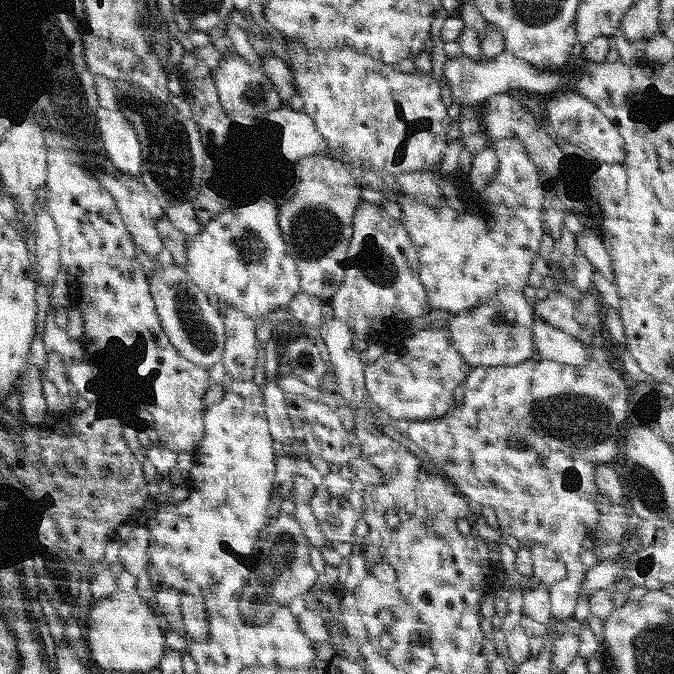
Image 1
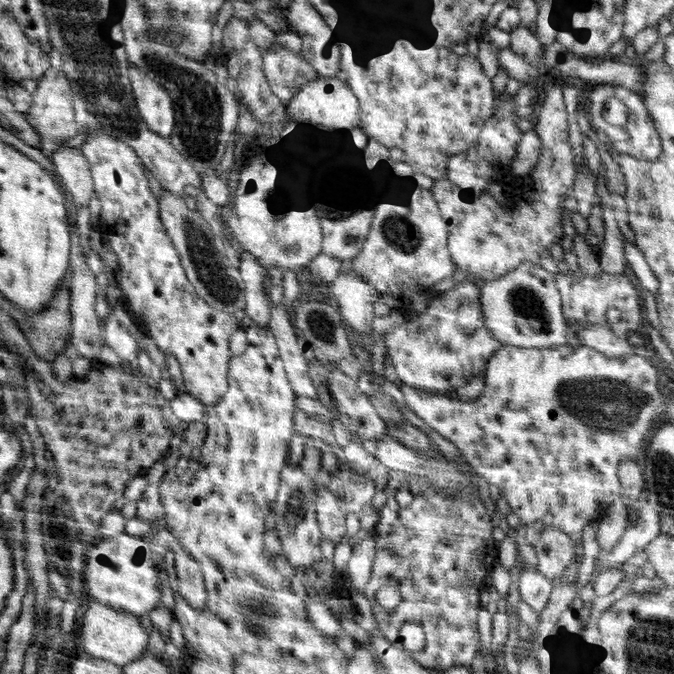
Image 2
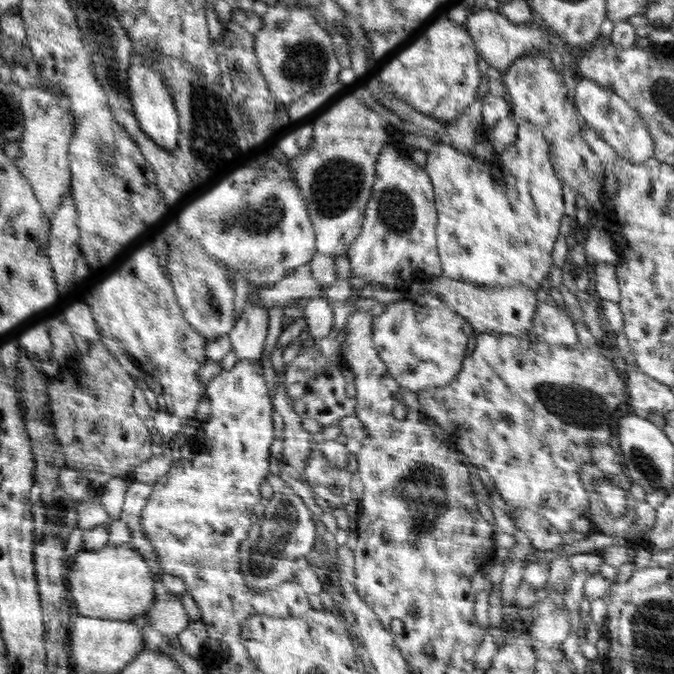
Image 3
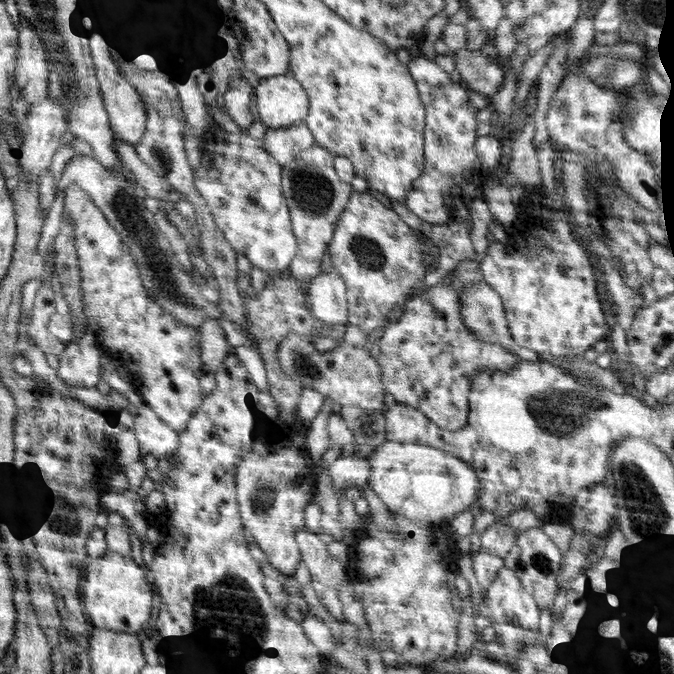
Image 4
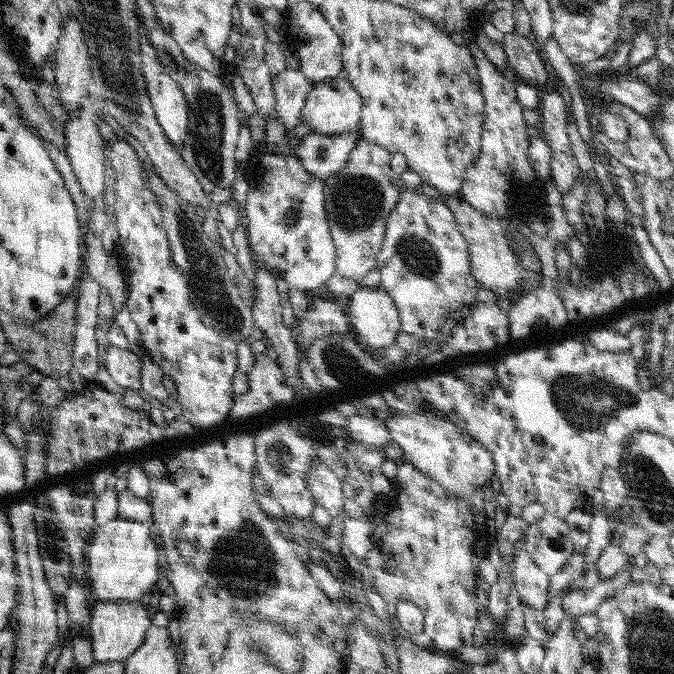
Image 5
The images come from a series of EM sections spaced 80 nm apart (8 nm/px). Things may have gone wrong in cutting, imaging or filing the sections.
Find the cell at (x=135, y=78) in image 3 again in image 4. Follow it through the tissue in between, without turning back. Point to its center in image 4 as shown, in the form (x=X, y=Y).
(x=128, y=115)

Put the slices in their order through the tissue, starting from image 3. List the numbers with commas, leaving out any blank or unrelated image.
3, 1, 2, 5, 4

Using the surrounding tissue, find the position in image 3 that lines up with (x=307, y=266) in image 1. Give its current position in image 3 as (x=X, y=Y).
(x=329, y=221)

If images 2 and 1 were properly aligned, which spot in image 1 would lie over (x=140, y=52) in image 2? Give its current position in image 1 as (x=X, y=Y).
(x=107, y=83)

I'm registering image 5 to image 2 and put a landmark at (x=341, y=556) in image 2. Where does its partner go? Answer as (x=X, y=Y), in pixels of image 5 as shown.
(x=332, y=515)

